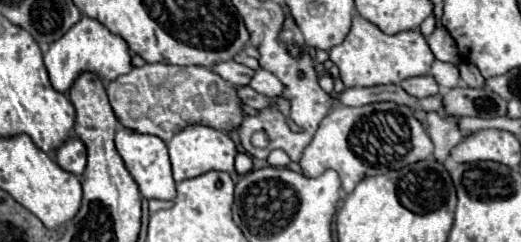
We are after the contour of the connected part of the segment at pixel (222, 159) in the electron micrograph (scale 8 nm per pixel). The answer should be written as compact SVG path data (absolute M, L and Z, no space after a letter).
M188 125L180 133L172 137L168 143L168 153L172 161L172 171L174 171L174 181L180 183L184 179L198 177L202 173L208 173L212 169L216 171L234 171L234 157L236 157L236 145L232 139L214 127L204 127L204 125Z

